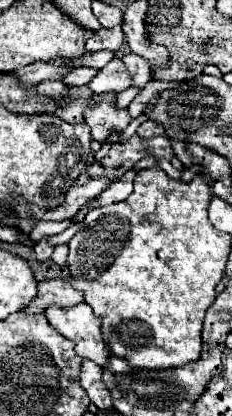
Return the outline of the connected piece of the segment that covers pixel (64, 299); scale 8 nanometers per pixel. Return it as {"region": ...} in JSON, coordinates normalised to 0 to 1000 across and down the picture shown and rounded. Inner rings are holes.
{"region":[[[203,671],[159,680],[159,709],[125,733],[108,733],[99,752],[185,752],[185,743],[220,728],[246,728],[254,738],[297,738],[358,724],[358,704],[315,695],[297,675],[254,671]]]}

